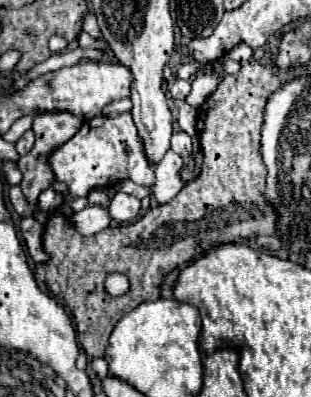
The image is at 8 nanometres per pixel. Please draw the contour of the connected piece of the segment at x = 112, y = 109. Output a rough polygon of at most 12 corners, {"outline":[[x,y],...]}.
{"outline":[[115,100],[103,108],[105,116],[117,116],[131,108],[131,100]]}

